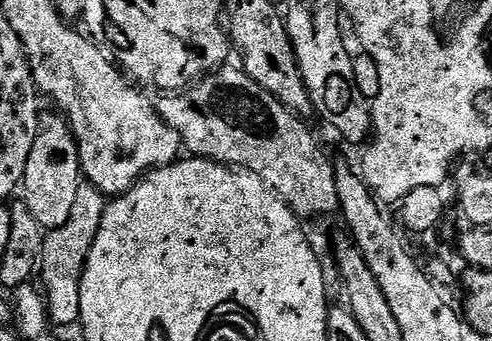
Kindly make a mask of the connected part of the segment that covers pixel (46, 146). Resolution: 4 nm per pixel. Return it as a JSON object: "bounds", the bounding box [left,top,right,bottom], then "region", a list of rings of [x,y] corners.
{"bounds":[23,113,83,231],"region":[[[53,113],[40,118],[37,138],[33,141],[31,155],[27,155],[23,182],[24,205],[45,231],[63,227],[74,204],[76,189],[83,180],[77,138],[64,116]]]}

